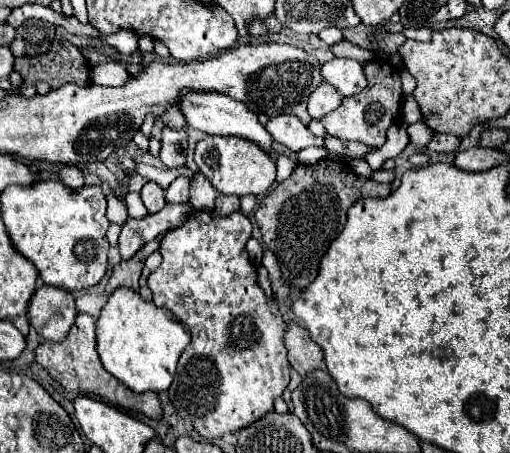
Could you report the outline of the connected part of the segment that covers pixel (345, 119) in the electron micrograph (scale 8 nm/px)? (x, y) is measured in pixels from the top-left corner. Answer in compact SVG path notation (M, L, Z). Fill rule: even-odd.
M369 61L363 65L365 75L369 85L353 97L345 97L341 107L337 107L333 113L321 119L323 127L327 129L329 135L341 137L347 141L359 141L369 145L371 149L381 147L387 139L387 129L399 121L401 117L401 99L403 99L403 89L401 89L401 77L399 71L387 63L387 61Z

